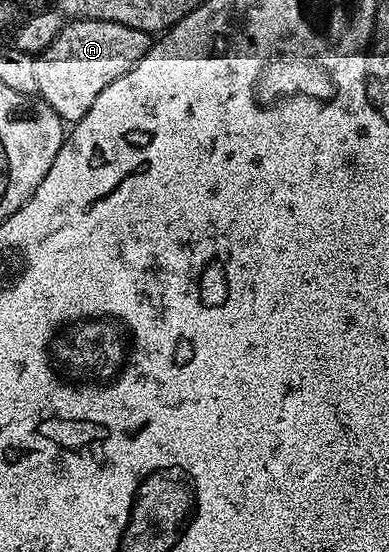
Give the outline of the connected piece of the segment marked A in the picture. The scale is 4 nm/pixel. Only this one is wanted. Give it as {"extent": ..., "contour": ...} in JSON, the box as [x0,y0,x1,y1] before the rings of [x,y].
{"extent":[35,18,151,123],"contour":[[[83,18],[67,21],[62,27],[60,36],[56,36],[56,40],[52,40],[52,44],[48,44],[48,48],[44,48],[35,57],[37,97],[47,102],[60,115],[63,123],[78,122],[86,115],[88,108],[92,108],[96,96],[100,96],[100,92],[104,92],[104,88],[108,88],[112,80],[124,76],[124,72],[132,69],[150,51],[151,45],[151,35],[136,28],[124,28],[124,24]]]}

